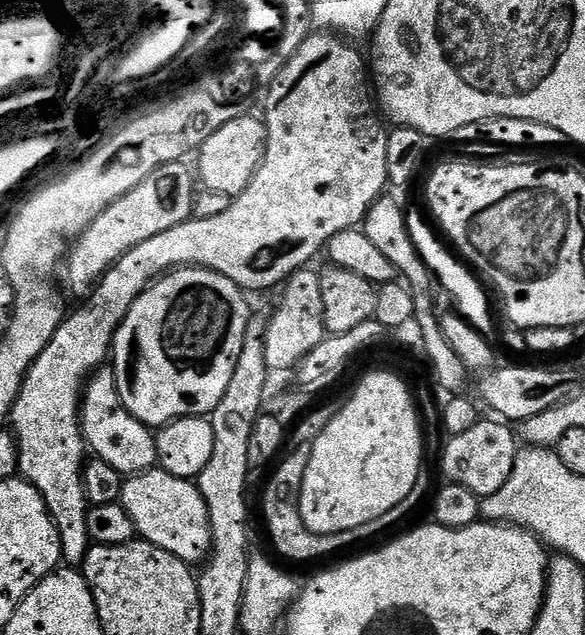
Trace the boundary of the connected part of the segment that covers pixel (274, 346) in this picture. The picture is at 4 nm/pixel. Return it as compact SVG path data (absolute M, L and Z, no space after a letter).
M301 269L283 284L282 292L284 296L280 299L280 304L276 307L276 312L271 312L268 328L266 329L266 365L269 372L288 371L300 366L300 362L308 356L310 349L314 349L326 337L324 330L324 314L322 313L322 285L320 275L312 272L312 269Z

